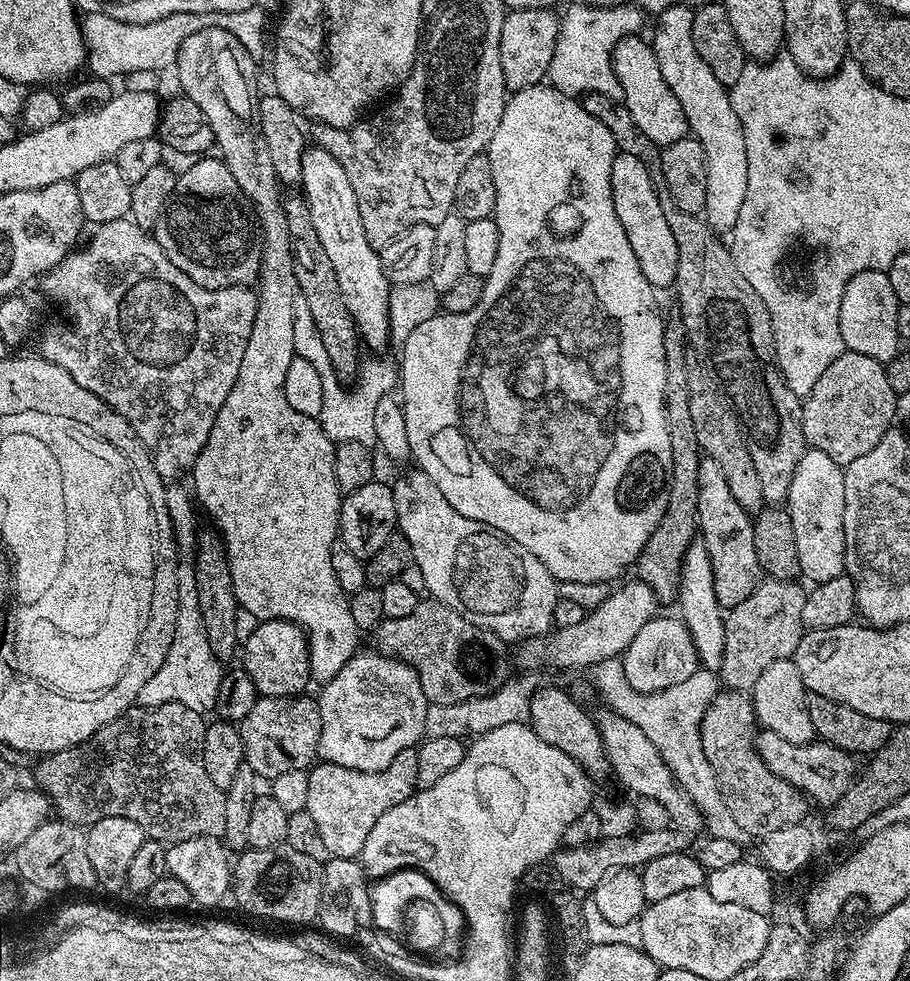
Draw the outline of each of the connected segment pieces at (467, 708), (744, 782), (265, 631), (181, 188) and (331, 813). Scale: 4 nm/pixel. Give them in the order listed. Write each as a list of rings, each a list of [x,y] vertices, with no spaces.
[[[509,679],[498,690],[494,690],[488,696],[482,698],[470,698],[466,702],[457,704],[429,703],[426,714],[425,733],[434,738],[475,738],[486,734],[490,730],[498,730],[498,726],[523,725],[530,714],[530,702],[534,684],[528,680]]]
[[[721,690],[712,699],[702,718],[700,737],[711,775],[716,775],[715,787],[720,788],[731,817],[753,838],[763,838],[766,834],[774,834],[774,830],[782,830],[782,826],[805,823],[804,815],[810,809],[810,801],[797,788],[790,786],[790,782],[778,778],[778,774],[774,774],[770,766],[766,766],[766,762],[762,762],[756,749],[757,731],[756,711],[751,699],[743,692]]]
[[[261,620],[255,627],[256,629],[249,634],[248,641],[245,639],[242,644],[242,666],[254,681],[257,693],[260,696],[299,696],[307,693],[308,684],[310,685],[312,680],[308,635],[289,620]]]
[[[197,159],[190,170],[179,173],[176,185],[166,202],[164,212],[158,218],[154,235],[158,246],[198,286],[203,288],[246,288],[255,285],[260,279],[260,250],[262,241],[258,235],[258,225],[250,211],[249,202],[242,194],[238,182],[234,182],[234,174],[225,166],[223,160]]]
[[[416,748],[402,750],[402,754],[381,772],[359,772],[320,762],[308,772],[308,781],[310,791],[306,797],[306,811],[317,823],[329,857],[356,858],[362,846],[366,846],[366,837],[374,830],[374,822],[378,822],[386,810],[394,810],[398,802],[406,802],[406,798],[417,791],[418,754]]]

